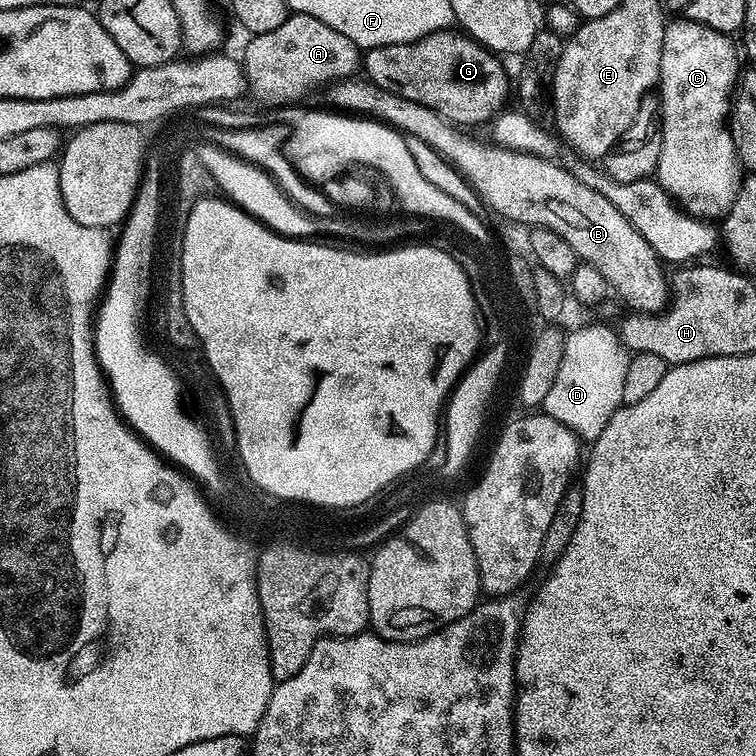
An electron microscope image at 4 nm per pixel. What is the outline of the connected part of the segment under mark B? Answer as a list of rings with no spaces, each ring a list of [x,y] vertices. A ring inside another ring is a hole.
[[[359,75],[333,80],[326,91],[333,104],[331,107],[337,113],[355,114],[391,125],[413,141],[421,140],[426,147],[441,152],[476,187],[477,194],[498,215],[513,220],[513,225],[549,228],[554,234],[562,234],[562,238],[574,246],[581,261],[602,270],[602,278],[606,278],[609,289],[615,295],[617,292],[629,304],[629,309],[659,312],[665,307],[670,298],[670,280],[666,272],[664,276],[665,265],[650,242],[622,218],[618,206],[603,196],[599,187],[583,184],[578,177],[554,164],[555,161],[531,156],[528,152],[511,152],[491,143],[475,144],[462,133],[465,131],[441,120],[434,110],[398,98],[398,94],[390,94],[390,90],[382,90],[382,86]]]

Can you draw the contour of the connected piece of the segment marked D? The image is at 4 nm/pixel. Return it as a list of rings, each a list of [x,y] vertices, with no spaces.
[[[596,324],[569,331],[565,335],[562,362],[554,370],[550,391],[542,405],[543,413],[562,422],[579,439],[594,442],[623,405],[623,379],[629,365],[628,357],[627,349],[613,329]]]

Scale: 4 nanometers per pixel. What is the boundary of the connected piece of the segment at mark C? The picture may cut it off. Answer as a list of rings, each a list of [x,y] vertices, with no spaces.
[[[676,18],[673,22],[665,23],[664,37],[662,38],[662,58],[660,59],[660,79],[658,81],[658,99],[660,113],[660,132],[661,132],[661,156],[657,162],[655,175],[658,182],[677,200],[682,202],[685,211],[692,216],[701,218],[712,218],[717,216],[723,218],[727,216],[730,206],[736,201],[736,195],[740,189],[742,179],[742,165],[736,158],[736,151],[732,142],[732,134],[726,127],[726,117],[730,112],[730,97],[734,91],[738,79],[738,67],[736,68],[736,48],[731,44],[729,37],[722,32],[714,32],[701,24],[695,24],[692,20]]]

